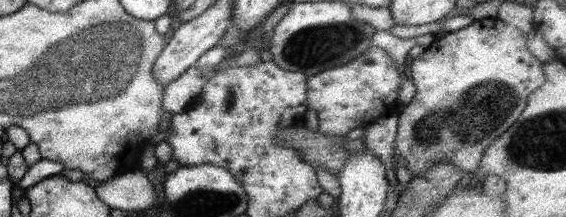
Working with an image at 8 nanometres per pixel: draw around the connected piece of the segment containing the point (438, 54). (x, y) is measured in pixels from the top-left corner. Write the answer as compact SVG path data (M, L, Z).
M496 18L474 20L469 26L437 38L419 57L413 58L411 79L416 94L410 104L398 111L396 156L407 161L412 176L432 165L449 162L470 174L480 166L485 150L519 119L527 105L527 95L546 80L544 64L528 48L528 36L514 25Z

